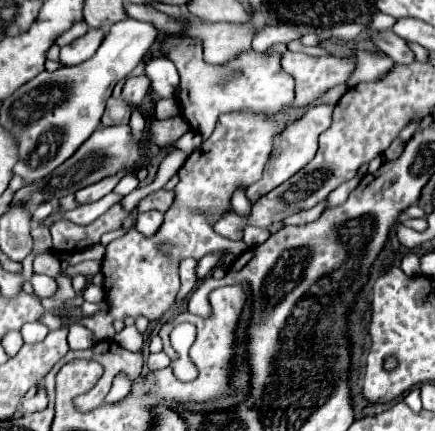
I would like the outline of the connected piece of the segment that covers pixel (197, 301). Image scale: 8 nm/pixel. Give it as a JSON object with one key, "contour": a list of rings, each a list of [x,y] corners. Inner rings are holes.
{"contour":[[[206,277],[204,282],[201,282],[201,285],[196,287],[196,290],[190,296],[188,303],[188,311],[190,313],[194,313],[194,315],[210,315],[210,305],[206,303],[206,299],[208,299],[208,293],[214,291],[216,287],[220,287],[220,285],[211,285],[214,277]],[[210,289],[210,291],[208,291]]]}

